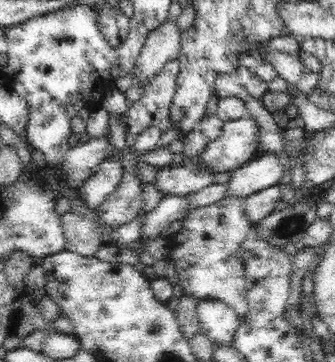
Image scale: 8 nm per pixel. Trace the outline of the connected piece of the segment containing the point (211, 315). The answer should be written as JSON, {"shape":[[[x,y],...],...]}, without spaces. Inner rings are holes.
{"shape":[[[215,299],[198,301],[200,333],[215,345],[230,346],[240,327],[237,311],[228,304]]]}

